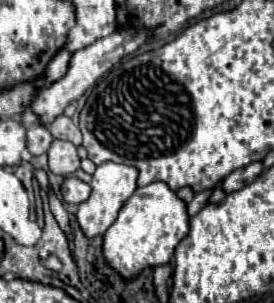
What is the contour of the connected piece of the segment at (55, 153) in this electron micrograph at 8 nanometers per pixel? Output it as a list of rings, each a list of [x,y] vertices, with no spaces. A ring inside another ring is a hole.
[[[55,140],[49,148],[49,170],[61,176],[69,176],[79,168],[77,146],[67,140]]]

